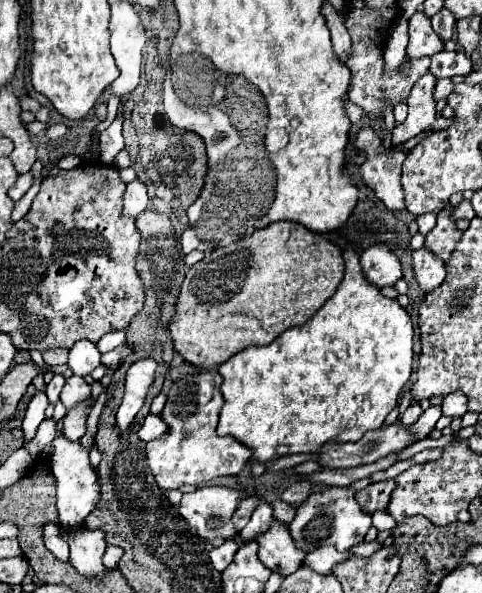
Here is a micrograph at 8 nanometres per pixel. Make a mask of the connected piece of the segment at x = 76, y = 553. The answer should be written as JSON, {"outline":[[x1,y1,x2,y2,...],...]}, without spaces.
{"outline":[[80,527,70,535,68,545,70,545,70,563,78,569,80,575,86,577,104,575,106,567,102,565,102,555,106,549,106,541,102,529]]}

